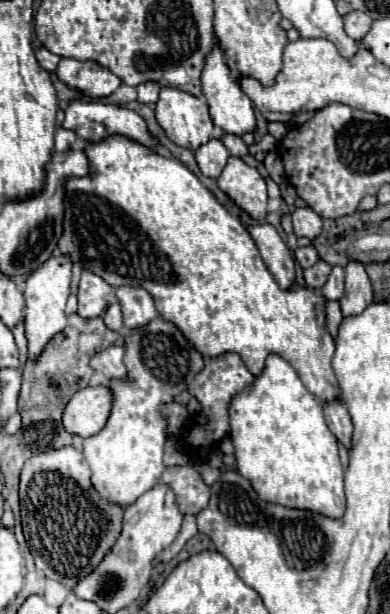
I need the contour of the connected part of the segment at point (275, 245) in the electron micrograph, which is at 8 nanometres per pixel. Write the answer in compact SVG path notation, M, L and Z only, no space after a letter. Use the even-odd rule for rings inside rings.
M256 224L248 226L250 236L254 238L260 256L266 268L272 272L274 280L282 290L288 290L296 284L296 266L290 250L286 248L284 240L278 236L276 228L270 224Z

